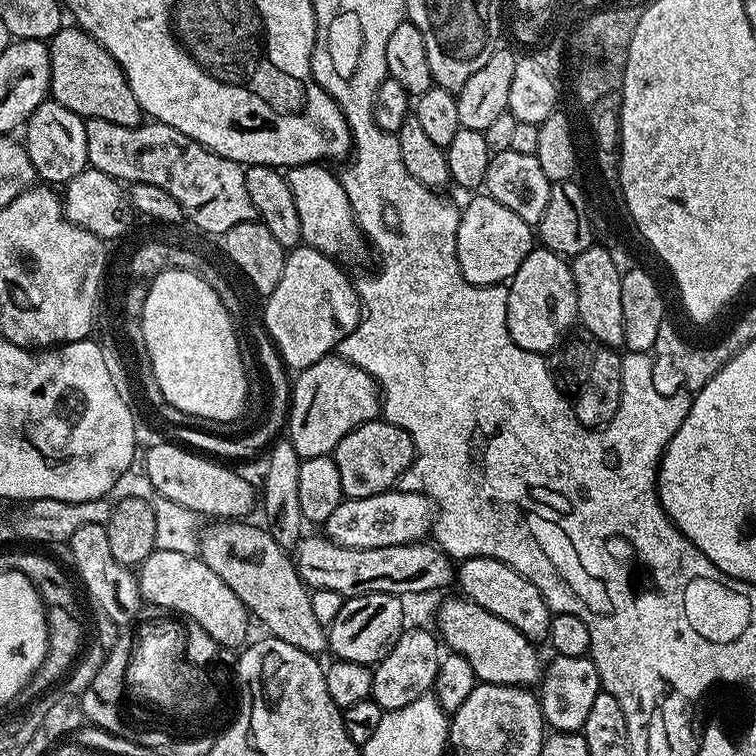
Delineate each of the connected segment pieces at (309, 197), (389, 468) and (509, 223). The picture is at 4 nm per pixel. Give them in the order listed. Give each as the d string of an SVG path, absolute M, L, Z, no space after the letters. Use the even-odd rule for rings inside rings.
M303 164L287 169L290 194L294 194L294 206L298 206L298 222L302 222L302 241L307 247L337 261L356 260L366 248L365 233L360 231L358 217L352 209L352 200L346 198L341 177L331 172L331 167L319 164Z
M377 418L350 430L342 442L338 442L331 458L338 466L338 479L349 500L370 498L374 494L389 491L416 459L416 441L399 424Z
M476 194L459 213L456 222L456 267L474 288L503 285L522 266L534 247L533 225L522 222L514 210L506 210L502 202L494 202L486 194Z

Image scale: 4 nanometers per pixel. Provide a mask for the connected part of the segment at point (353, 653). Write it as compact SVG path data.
M377 592L349 596L342 610L338 610L338 618L334 618L334 622L327 625L326 629L328 648L335 659L375 666L382 658L386 658L386 654L390 654L390 650L394 650L394 642L398 642L404 632L402 602L399 596Z

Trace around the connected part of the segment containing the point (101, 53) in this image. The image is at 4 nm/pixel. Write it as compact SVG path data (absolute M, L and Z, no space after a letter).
M64 26L47 41L47 46L51 99L85 120L102 118L118 126L138 126L142 122L138 98L134 98L134 90L130 90L124 71L93 36L81 28Z

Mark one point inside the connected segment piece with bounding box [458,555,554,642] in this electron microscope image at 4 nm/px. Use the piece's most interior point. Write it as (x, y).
(491, 584)

